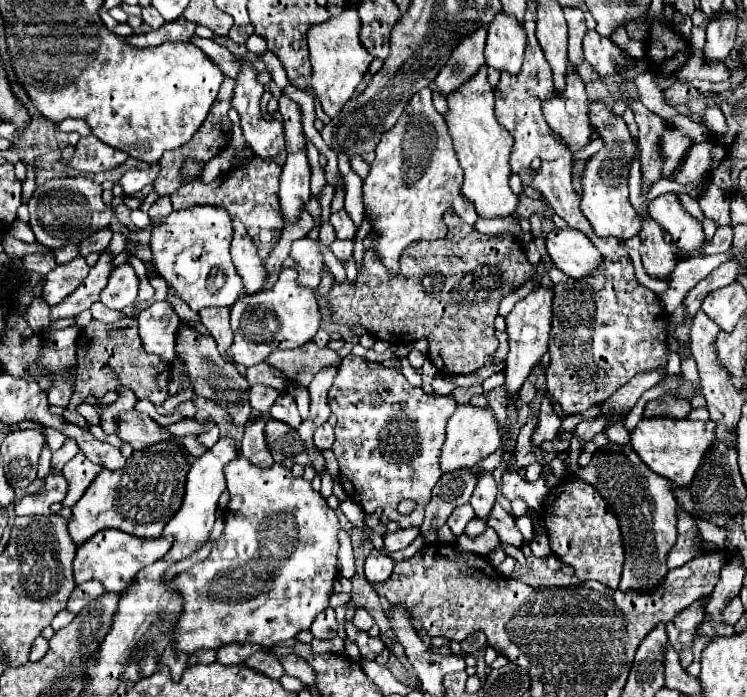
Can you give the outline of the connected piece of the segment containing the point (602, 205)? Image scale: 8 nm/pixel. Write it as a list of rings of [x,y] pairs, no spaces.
[[[590,103],[590,121],[594,129],[600,131],[600,137],[606,141],[606,147],[600,149],[586,165],[582,185],[582,211],[598,237],[616,237],[620,243],[636,237],[642,229],[640,217],[628,201],[628,169],[634,157],[634,141],[628,133],[628,127],[622,117],[612,115],[602,103]]]

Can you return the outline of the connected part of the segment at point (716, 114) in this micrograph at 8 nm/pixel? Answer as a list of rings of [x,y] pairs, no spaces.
[[[707,107],[704,111],[704,124],[713,134],[722,134],[727,131],[726,119],[721,110],[715,107]]]

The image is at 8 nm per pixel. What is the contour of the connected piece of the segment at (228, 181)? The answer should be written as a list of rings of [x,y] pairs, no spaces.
[[[254,155],[250,161],[242,161],[242,163],[234,165],[232,169],[224,171],[222,175],[218,175],[212,183],[194,179],[192,183],[182,185],[176,193],[170,195],[170,199],[172,199],[174,211],[186,209],[190,205],[204,205],[204,203],[224,207],[228,213],[240,217],[240,221],[248,229],[248,235],[252,237],[252,241],[258,249],[258,255],[262,259],[266,259],[270,249],[276,245],[276,241],[282,233],[282,227],[284,227],[284,219],[282,219],[282,211],[280,211],[280,197],[278,197],[280,169],[282,167],[276,161],[260,159]]]

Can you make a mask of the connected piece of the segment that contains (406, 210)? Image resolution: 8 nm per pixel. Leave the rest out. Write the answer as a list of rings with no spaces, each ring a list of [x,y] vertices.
[[[426,91],[412,97],[410,103],[414,105],[404,109],[398,123],[376,145],[376,159],[364,179],[366,213],[380,235],[374,251],[390,271],[398,271],[398,257],[412,241],[446,235],[446,225],[440,217],[446,209],[454,209],[468,225],[478,219],[472,201],[460,189],[464,173],[456,161],[446,121],[428,99]]]

